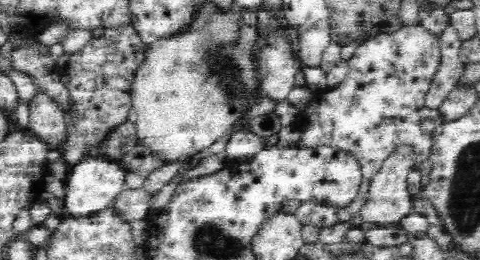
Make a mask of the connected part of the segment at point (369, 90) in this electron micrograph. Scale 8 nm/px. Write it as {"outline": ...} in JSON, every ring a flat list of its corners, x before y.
{"outline":[[421,23,412,27,403,27,394,33,379,33,375,37,364,41,352,52,353,57,348,60,347,77,334,88,316,91,311,100,298,112,291,129,298,133,295,143,297,147,314,148,322,145,333,145,353,152,361,164,363,179,360,193,353,199,351,205,345,209,319,204,314,201,301,200,295,215,299,218,301,225,315,225,319,228,331,227,338,223,350,221,352,216,357,215,363,204,365,195,368,193,368,186,371,178,379,171,381,164,401,146,412,147,414,151,413,169,409,171,407,184,409,192,414,199,423,197,424,185,421,184,421,163,428,159,431,153,432,138,429,133,423,131,425,121,437,122,440,120,438,111,429,111,424,104,424,97,431,83,433,74,440,64,440,40,433,37]]}

